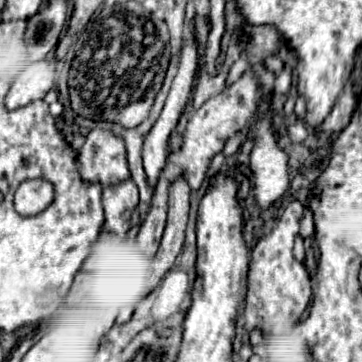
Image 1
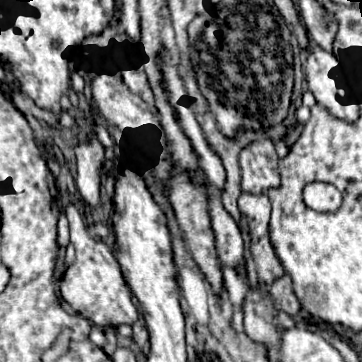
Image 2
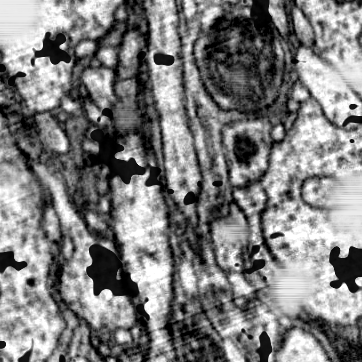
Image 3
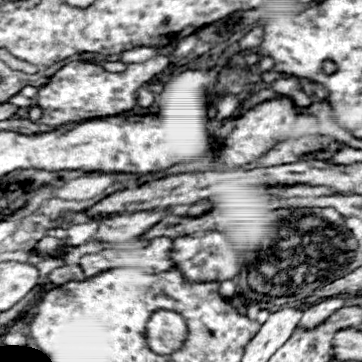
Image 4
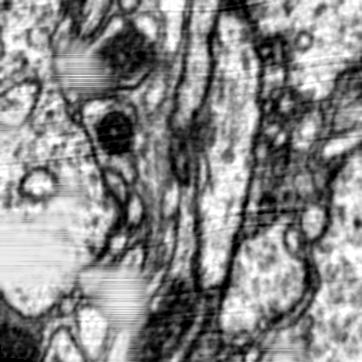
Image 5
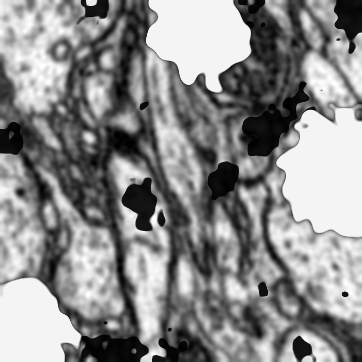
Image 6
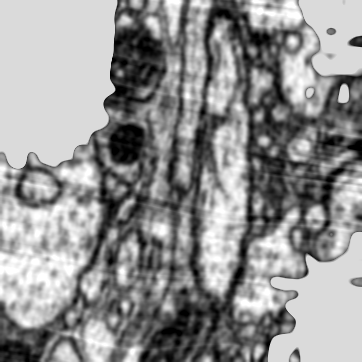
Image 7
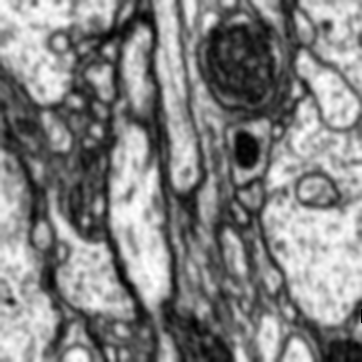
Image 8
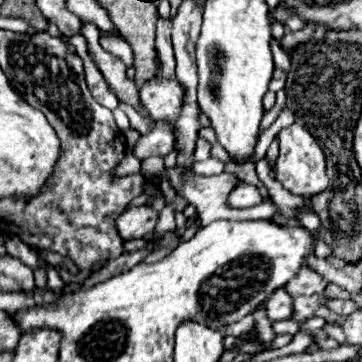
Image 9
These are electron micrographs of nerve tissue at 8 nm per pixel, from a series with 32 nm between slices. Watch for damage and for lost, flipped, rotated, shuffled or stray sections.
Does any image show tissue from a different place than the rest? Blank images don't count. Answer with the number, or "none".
9

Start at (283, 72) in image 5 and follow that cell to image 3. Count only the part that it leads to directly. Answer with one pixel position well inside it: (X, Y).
(99, 81)

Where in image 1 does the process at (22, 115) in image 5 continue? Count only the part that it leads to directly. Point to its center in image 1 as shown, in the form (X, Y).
(32, 83)

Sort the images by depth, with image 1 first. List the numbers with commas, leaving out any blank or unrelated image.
1, 2, 4, 6, 3, 8, 7, 5

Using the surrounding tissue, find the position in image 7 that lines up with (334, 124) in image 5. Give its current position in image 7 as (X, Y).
(328, 143)

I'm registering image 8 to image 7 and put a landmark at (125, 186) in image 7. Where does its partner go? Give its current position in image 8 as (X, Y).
(241, 189)

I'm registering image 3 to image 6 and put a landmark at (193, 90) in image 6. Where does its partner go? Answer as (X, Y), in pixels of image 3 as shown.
(198, 98)

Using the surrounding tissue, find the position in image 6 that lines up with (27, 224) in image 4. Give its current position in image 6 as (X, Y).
(225, 350)

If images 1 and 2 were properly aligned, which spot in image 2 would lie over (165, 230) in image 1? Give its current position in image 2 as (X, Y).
(212, 237)

